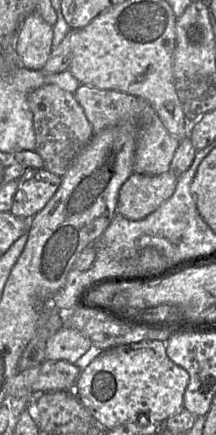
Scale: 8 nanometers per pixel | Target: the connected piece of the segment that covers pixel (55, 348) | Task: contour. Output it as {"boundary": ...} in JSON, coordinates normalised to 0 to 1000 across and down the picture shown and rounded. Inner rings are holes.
{"boundary":[[[292,749],[222,779],[213,828],[292,828],[347,837],[426,795],[394,768]]]}

